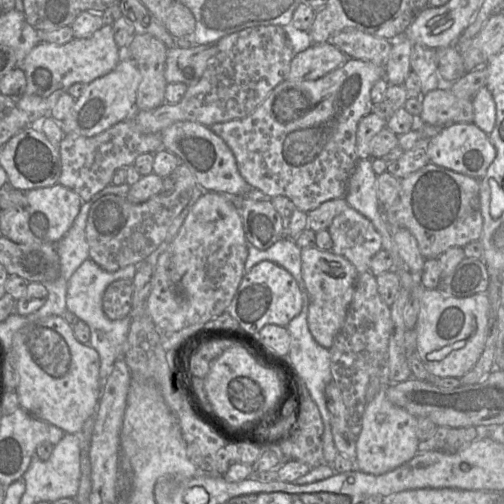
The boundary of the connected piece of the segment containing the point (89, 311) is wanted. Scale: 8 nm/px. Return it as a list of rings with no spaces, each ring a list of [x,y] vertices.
[[[86,259],[79,268],[73,273],[71,278],[68,281],[67,296],[66,296],[66,308],[70,312],[74,313],[80,320],[88,324],[90,328],[90,343],[89,345],[93,347],[99,354],[100,357],[100,371],[99,376],[101,380],[101,394],[102,394],[102,384],[110,375],[113,370],[115,362],[123,356],[125,349],[125,343],[127,339],[127,334],[129,331],[129,326],[131,322],[131,317],[126,316],[120,320],[111,320],[109,319],[103,311],[103,295],[110,283],[119,279],[128,279],[133,280],[136,272],[136,265],[130,264],[124,268],[121,268],[114,272],[108,272],[102,269],[98,264],[93,260]]]

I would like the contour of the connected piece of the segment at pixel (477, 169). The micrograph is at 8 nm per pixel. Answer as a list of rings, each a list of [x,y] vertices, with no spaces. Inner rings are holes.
[[[473,122],[450,123],[445,125],[433,138],[426,142],[427,155],[430,162],[460,174],[481,180],[496,157],[496,149],[490,137]]]

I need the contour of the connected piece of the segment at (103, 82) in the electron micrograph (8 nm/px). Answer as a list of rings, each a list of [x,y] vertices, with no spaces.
[[[122,50],[122,58],[116,67],[87,84],[82,94],[75,100],[70,114],[60,122],[64,133],[92,137],[130,118],[136,110],[136,94],[140,82],[141,74],[135,62],[129,57],[123,57]]]

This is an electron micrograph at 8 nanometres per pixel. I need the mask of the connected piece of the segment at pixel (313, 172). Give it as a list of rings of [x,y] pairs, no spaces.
[[[347,59],[342,66],[317,80],[285,79],[248,116],[215,123],[210,129],[229,146],[241,176],[252,189],[262,192],[266,198],[285,196],[297,209],[308,213],[326,201],[346,195],[349,179],[359,161],[356,150],[358,125],[373,110],[370,93],[381,78],[385,78],[384,67],[358,59]]]

